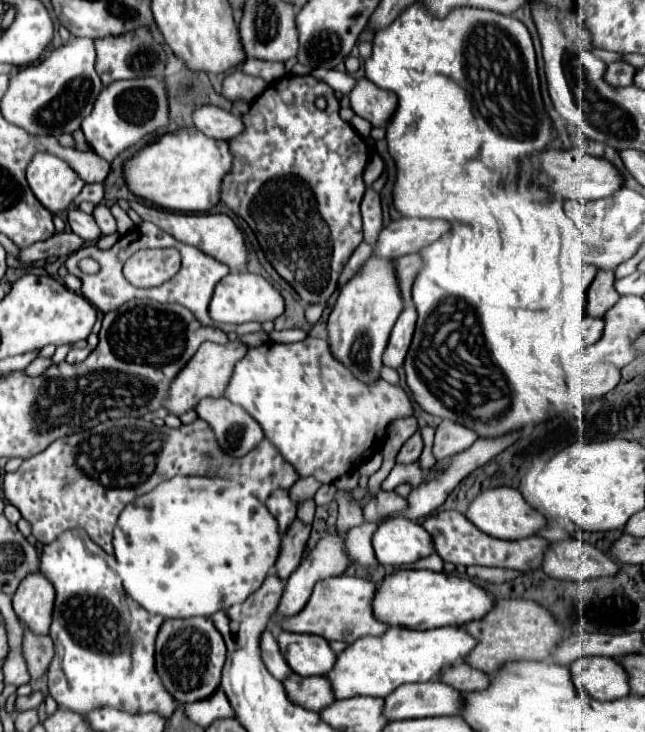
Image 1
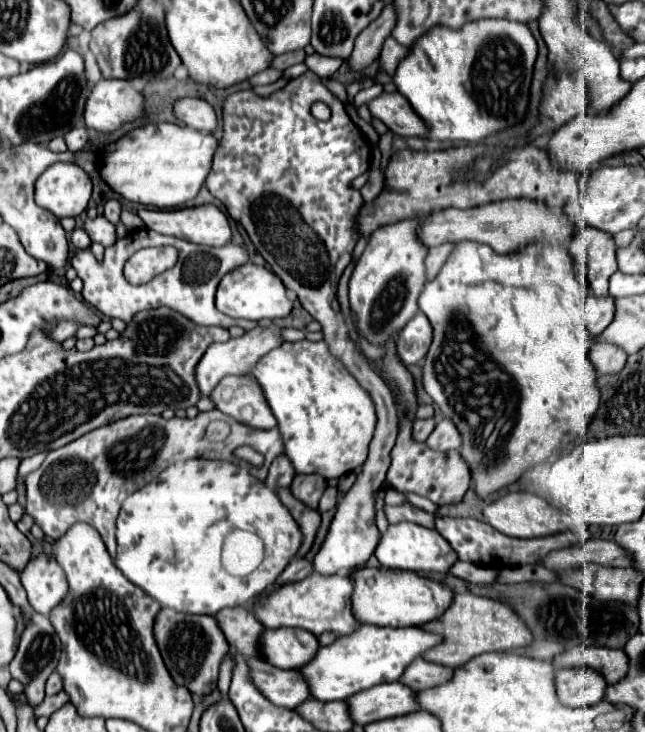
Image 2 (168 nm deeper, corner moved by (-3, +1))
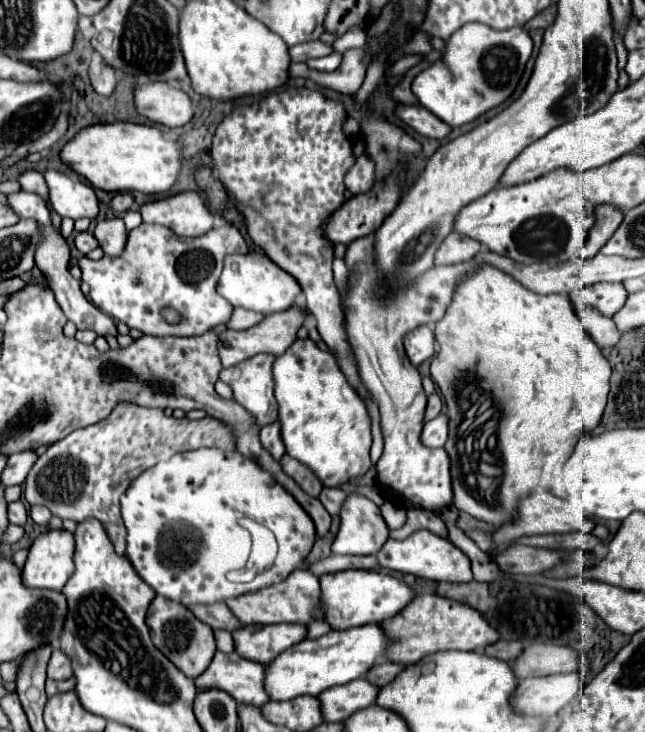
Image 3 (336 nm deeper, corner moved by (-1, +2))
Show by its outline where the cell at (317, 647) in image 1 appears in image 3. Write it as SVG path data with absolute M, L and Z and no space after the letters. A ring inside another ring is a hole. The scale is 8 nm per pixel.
M272 624L272 626L244 626L234 632L236 652L248 660L270 664L278 654L306 638L304 624Z

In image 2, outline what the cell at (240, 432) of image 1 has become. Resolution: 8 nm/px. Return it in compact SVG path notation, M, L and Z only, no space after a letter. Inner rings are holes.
M228 375L224 377L210 395L216 407L236 421L256 427L256 429L272 429L276 427L276 417L268 409L264 393L260 385L250 375Z

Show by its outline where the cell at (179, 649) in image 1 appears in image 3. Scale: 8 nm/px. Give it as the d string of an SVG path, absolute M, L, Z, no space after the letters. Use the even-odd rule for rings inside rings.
M156 596L148 608L146 624L150 628L150 636L154 646L190 680L198 678L212 662L216 654L216 640L214 632L208 624L202 624L186 606L176 604L172 600L166 600L164 596Z

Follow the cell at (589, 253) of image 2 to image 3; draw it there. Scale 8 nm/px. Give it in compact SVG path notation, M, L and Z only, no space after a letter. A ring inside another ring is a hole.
M596 206L594 216L596 216L596 222L588 232L588 240L576 252L576 256L582 260L596 256L600 252L602 244L606 244L606 240L610 240L610 236L618 230L618 224L622 224L622 212L616 208L610 208L610 206Z

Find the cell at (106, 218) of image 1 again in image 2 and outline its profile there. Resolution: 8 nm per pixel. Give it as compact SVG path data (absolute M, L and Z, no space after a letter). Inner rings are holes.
M110 199L110 201L104 205L104 217L106 217L108 221L112 221L112 223L118 223L118 221L120 221L120 211L122 211L122 207L120 207L120 203L118 203L116 199Z

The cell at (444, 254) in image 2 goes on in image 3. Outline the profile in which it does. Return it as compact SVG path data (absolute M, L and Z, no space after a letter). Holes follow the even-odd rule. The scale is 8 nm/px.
M452 232L440 244L440 248L438 248L436 256L434 256L434 266L452 266L452 264L468 262L480 250L482 250L482 244L478 244L476 240L472 240L468 236L462 236L458 232Z

